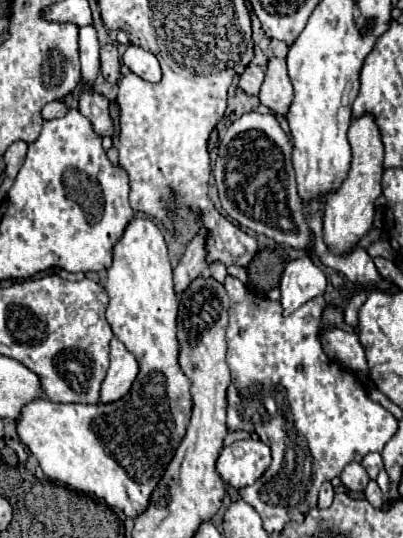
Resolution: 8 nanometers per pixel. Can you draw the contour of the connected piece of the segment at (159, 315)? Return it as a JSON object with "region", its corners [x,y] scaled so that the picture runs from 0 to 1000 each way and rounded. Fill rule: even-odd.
{"region":[[[328,407],[283,459],[283,485],[268,500],[263,541],[273,563],[263,574],[263,597],[278,608],[283,626],[293,626],[313,649],[342,667],[342,701],[328,712],[323,742],[278,753],[189,753],[189,749],[129,749],[104,738],[69,749],[55,760],[55,775],[40,783],[45,816],[74,835],[104,868],[109,883],[139,898],[164,898],[194,913],[253,924],[278,946],[337,965],[362,950],[372,920],[402,890],[452,809],[462,809],[462,786],[471,783],[471,704],[442,682],[442,548],[427,526],[427,496],[417,481],[417,463],[397,426],[367,407]]]}

